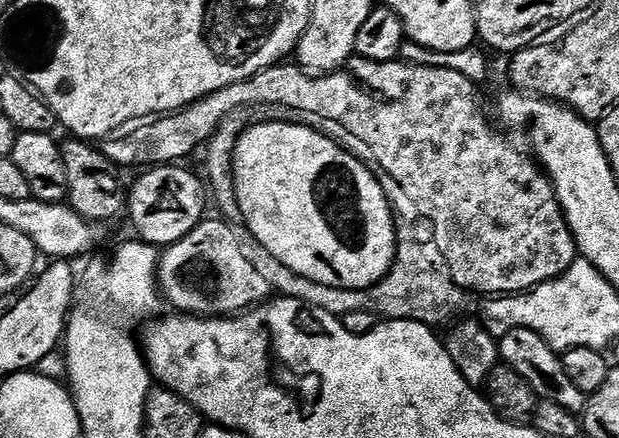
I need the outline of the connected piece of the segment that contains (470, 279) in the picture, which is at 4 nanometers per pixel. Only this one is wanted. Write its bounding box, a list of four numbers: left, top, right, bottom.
[101,58,577,298]

